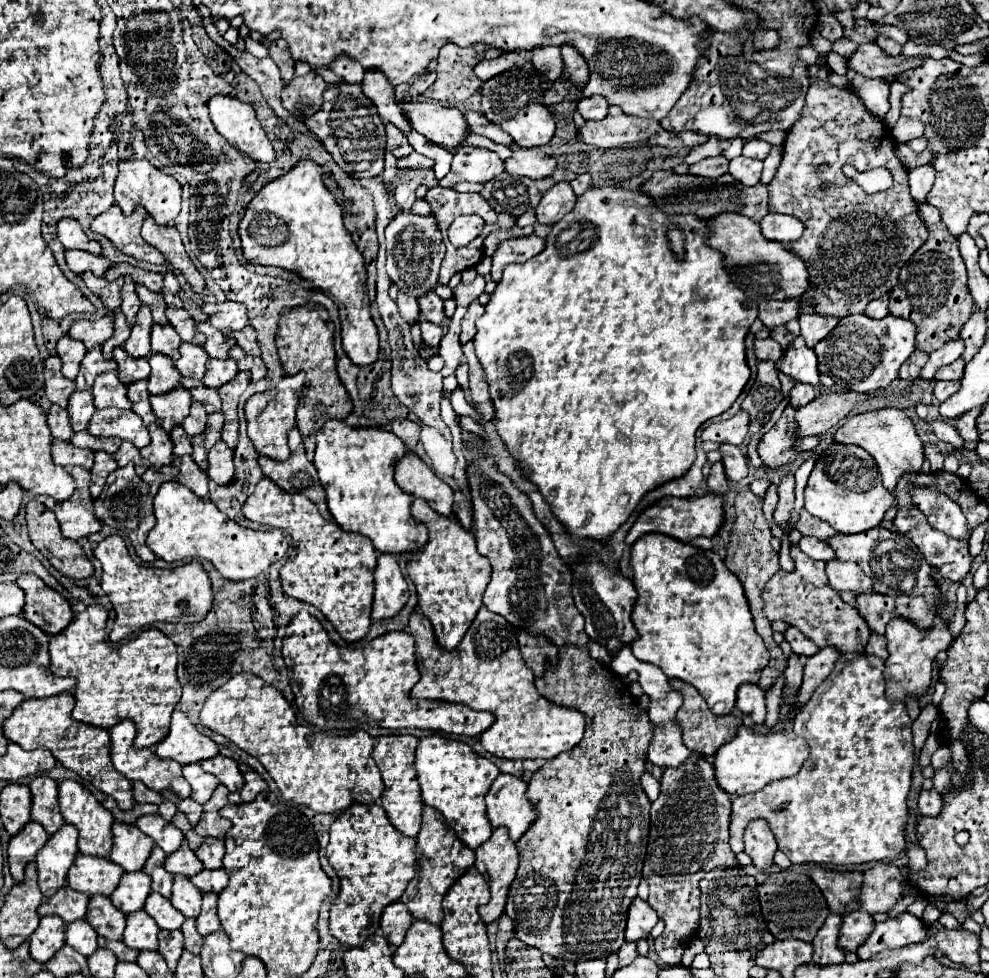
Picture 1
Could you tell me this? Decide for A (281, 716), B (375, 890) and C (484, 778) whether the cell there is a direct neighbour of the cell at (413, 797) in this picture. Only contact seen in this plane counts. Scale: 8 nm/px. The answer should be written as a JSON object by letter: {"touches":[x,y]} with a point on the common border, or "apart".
{"A":{"touches":[378,769]},"B":{"touches":[392,823]},"C":{"touches":[415,773]}}

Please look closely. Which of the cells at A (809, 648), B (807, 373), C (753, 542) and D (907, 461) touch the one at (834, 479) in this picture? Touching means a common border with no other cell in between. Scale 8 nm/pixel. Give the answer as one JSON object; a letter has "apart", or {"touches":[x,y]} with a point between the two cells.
{"A":"apart","B":"apart","C":"apart","D":{"touches":[872,459]}}

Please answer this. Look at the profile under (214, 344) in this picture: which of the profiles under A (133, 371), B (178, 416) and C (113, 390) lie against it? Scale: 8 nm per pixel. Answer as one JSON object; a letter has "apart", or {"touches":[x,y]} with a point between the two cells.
{"A":"apart","B":"apart","C":"apart"}

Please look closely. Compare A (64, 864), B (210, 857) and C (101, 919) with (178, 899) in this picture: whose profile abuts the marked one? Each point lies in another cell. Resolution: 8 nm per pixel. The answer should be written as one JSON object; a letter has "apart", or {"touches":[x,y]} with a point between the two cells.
{"A":"apart","B":"apart","C":"apart"}

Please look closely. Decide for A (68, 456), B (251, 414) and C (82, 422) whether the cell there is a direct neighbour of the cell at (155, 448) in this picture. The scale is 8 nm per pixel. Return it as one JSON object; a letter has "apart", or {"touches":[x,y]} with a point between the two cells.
{"A":"apart","B":"apart","C":"apart"}

